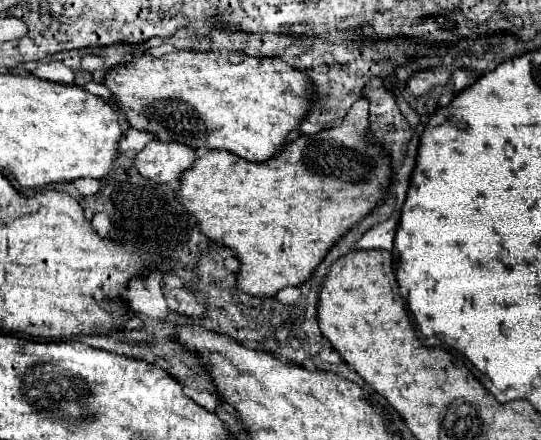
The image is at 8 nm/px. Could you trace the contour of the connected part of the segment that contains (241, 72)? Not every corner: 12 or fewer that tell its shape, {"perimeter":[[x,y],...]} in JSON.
{"perimeter":[[150,51],[106,71],[156,141],[266,161],[308,77],[230,51]]}

